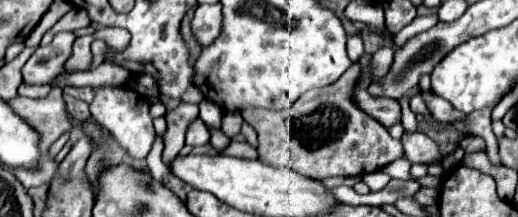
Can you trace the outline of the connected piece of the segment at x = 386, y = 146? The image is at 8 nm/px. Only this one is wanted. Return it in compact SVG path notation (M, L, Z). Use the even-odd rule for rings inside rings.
M353 64L337 82L319 90L309 90L285 112L289 124L289 152L285 152L285 156L289 160L281 166L323 180L331 176L363 176L403 158L401 140L393 140L385 126L349 102L357 78L359 66Z

